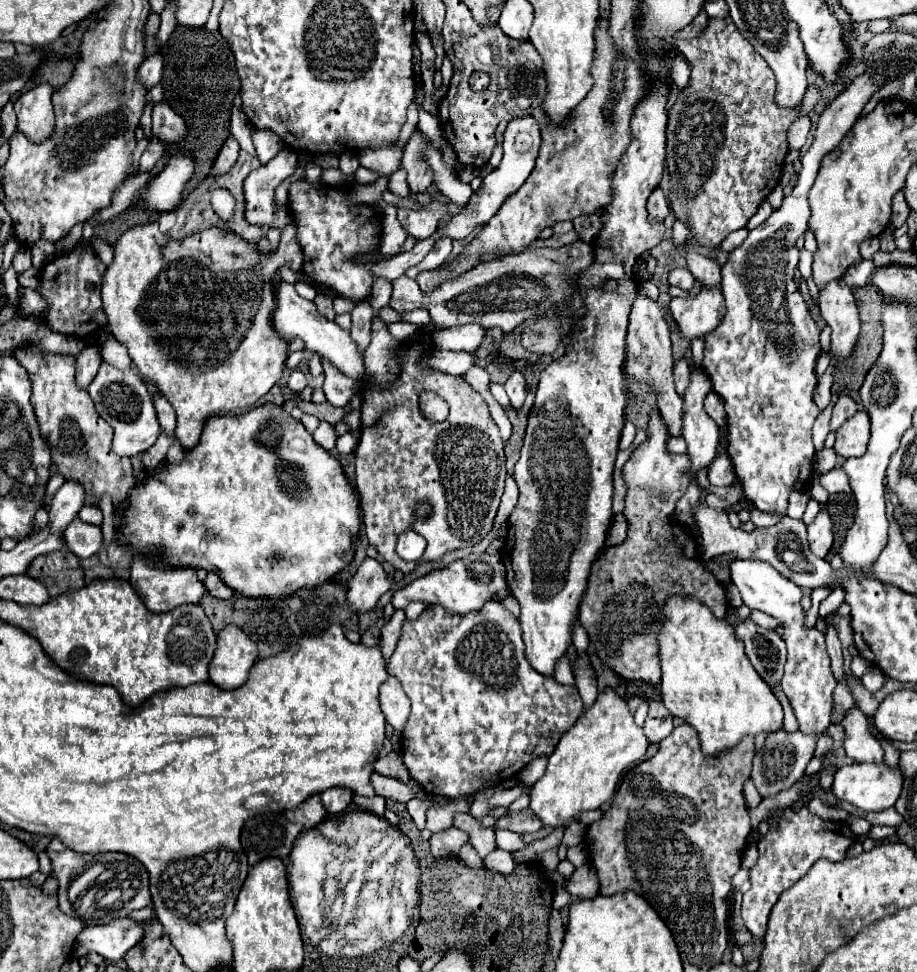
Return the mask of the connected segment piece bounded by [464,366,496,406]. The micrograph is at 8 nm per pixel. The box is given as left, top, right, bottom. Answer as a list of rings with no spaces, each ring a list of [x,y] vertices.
[[[472,368],[472,372],[466,372],[464,374],[464,378],[468,380],[468,384],[472,384],[474,388],[476,388],[476,392],[480,392],[482,396],[484,396],[484,400],[492,406],[492,404],[496,404],[496,400],[494,400],[494,396],[490,394],[490,390],[488,390],[488,386],[490,386],[490,376],[488,376],[488,372],[484,370],[484,368]]]

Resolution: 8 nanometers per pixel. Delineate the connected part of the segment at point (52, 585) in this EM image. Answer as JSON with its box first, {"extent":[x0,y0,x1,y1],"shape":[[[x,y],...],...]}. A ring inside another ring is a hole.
{"extent":[28,548,84,596],"shape":[[[66,548],[38,556],[28,566],[28,576],[42,582],[50,596],[60,596],[84,586],[84,572],[76,556]]]}

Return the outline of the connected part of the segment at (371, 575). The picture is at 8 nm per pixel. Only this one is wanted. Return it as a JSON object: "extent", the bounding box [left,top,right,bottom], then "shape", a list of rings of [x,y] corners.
{"extent":[346,558,390,612],"shape":[[[364,558],[352,580],[348,582],[346,598],[352,610],[370,612],[376,608],[380,596],[390,590],[390,580],[376,558]]]}

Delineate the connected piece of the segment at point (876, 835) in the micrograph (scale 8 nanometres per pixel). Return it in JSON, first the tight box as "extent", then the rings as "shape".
{"extent":[864,826,896,842],"shape":[[[872,826],[872,830],[864,836],[864,840],[866,840],[866,838],[872,838],[872,840],[880,842],[880,840],[884,840],[884,838],[892,836],[892,834],[894,834],[894,830],[896,830],[896,828],[892,828],[892,826]]]}

